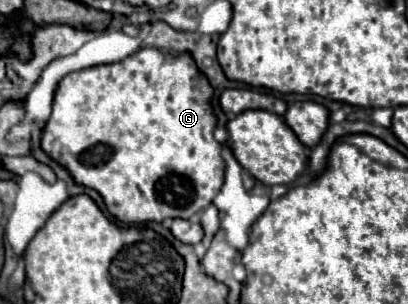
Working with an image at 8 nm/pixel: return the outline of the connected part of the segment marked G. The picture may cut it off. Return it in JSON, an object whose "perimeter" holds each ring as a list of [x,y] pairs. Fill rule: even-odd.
{"perimeter":[[[141,48],[135,54],[127,56],[121,62],[113,62],[113,64],[103,64],[103,66],[91,66],[85,70],[77,70],[67,74],[55,92],[55,102],[53,102],[53,112],[51,118],[47,120],[45,128],[43,128],[43,136],[41,136],[41,146],[43,150],[57,162],[65,164],[69,168],[69,172],[73,174],[77,184],[95,188],[103,200],[107,210],[121,222],[125,224],[145,224],[145,222],[163,222],[165,218],[191,218],[195,212],[207,208],[211,204],[211,200],[215,198],[215,194],[221,190],[223,180],[225,180],[225,160],[221,156],[221,144],[213,138],[213,130],[217,126],[217,118],[213,114],[211,108],[211,100],[213,100],[213,90],[211,84],[207,82],[207,78],[203,78],[203,74],[199,74],[199,68],[195,66],[195,60],[191,58],[191,54],[165,54],[159,48]]]}

